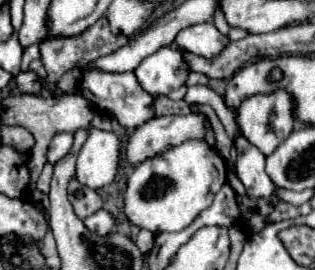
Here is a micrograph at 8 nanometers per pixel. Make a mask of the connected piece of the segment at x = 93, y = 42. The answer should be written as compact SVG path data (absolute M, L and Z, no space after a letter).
M101 16L93 26L89 26L85 32L77 34L77 36L49 36L45 38L39 46L41 46L41 60L47 68L47 88L53 90L57 80L61 78L61 74L65 70L71 70L71 68L85 68L91 60L99 58L99 56L105 56L105 54L111 54L115 50L119 50L121 46L125 46L129 40L129 36L125 34L113 34L111 28L109 28L109 22L105 16Z

